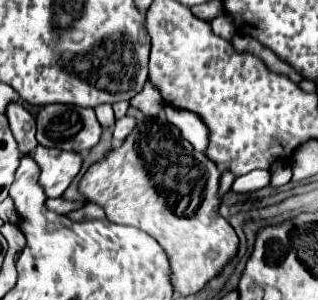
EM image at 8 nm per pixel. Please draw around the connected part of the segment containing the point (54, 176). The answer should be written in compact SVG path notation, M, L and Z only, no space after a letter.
M37 146L33 152L35 162L39 164L41 176L39 184L43 186L45 194L49 198L59 198L69 188L73 178L81 170L81 156L77 152L63 152L63 150L47 150L43 146Z

